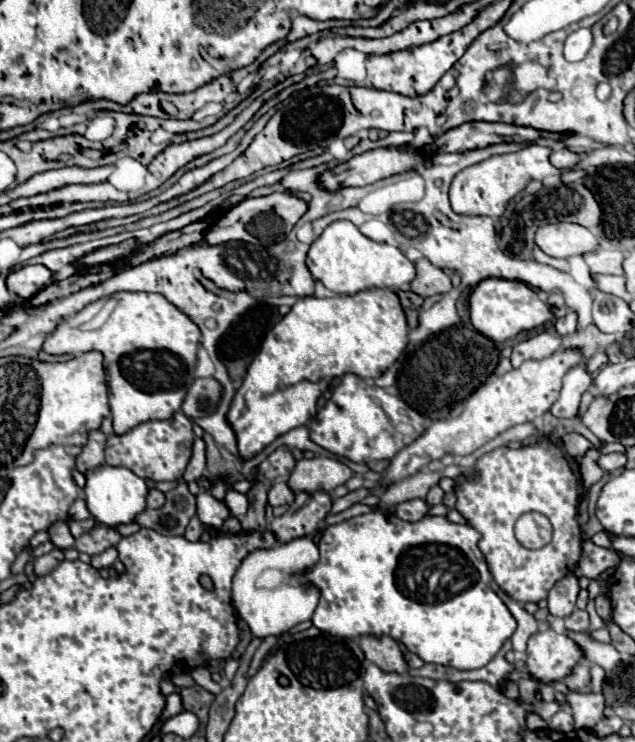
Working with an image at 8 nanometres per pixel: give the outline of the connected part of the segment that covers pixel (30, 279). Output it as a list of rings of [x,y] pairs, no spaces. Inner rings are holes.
[[[23,266],[7,274],[7,288],[19,298],[31,298],[51,282],[53,272],[45,266]]]

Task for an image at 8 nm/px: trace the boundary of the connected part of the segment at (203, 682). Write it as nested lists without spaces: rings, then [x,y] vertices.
[[[195,668],[195,670],[191,672],[191,676],[193,676],[193,680],[195,680],[199,686],[203,686],[205,690],[209,690],[209,692],[213,692],[213,694],[219,694],[219,692],[223,690],[217,682],[211,680],[211,672],[209,672],[207,668]]]

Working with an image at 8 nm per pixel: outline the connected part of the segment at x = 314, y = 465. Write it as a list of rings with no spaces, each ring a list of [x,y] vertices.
[[[317,456],[311,460],[299,460],[291,472],[289,486],[295,492],[317,492],[317,490],[335,490],[353,476],[351,468],[341,464],[335,458]]]

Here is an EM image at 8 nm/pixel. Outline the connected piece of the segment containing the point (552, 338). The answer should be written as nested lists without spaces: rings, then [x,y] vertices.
[[[555,330],[537,332],[513,346],[513,354],[511,354],[513,368],[521,366],[521,362],[525,360],[543,360],[559,348],[561,348],[561,336],[557,336]]]

